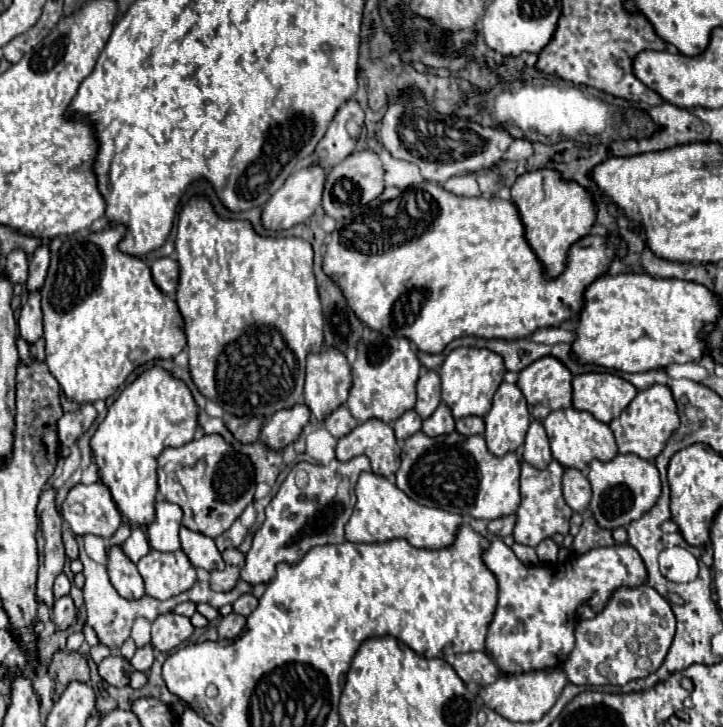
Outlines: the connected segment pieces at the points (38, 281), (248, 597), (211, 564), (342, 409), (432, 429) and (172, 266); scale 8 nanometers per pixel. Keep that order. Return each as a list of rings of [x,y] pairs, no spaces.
[[[43,244],[41,248],[37,248],[33,258],[29,260],[29,278],[27,278],[29,290],[37,290],[43,286],[47,268],[49,268],[49,246]]]
[[[243,594],[235,604],[233,604],[233,612],[241,614],[241,616],[249,616],[255,608],[257,608],[259,600],[253,594]]]
[[[181,526],[181,550],[187,554],[187,558],[191,560],[193,566],[197,568],[205,568],[205,570],[221,570],[225,568],[225,562],[221,558],[221,552],[215,546],[215,540],[193,532],[185,526]]]
[[[341,404],[337,410],[333,410],[327,418],[325,418],[325,428],[335,436],[335,438],[341,438],[345,434],[349,434],[355,426],[357,426],[357,420],[351,416],[349,408],[345,404]]]
[[[441,402],[437,406],[437,410],[423,420],[423,432],[427,436],[439,436],[439,434],[447,434],[455,430],[455,418],[449,412],[449,406],[445,402]]]
[[[159,258],[151,264],[151,270],[153,270],[153,278],[157,286],[165,294],[175,298],[175,290],[179,284],[179,264],[173,258]]]

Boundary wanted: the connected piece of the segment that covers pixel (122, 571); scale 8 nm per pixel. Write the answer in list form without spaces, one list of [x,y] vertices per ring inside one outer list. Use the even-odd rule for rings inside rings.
[[[121,546],[107,548],[107,572],[111,584],[123,598],[137,600],[145,594],[141,574],[137,566],[129,560],[129,556],[121,550]]]

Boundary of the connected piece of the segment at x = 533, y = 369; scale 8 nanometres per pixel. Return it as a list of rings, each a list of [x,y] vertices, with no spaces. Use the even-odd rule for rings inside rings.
[[[543,356],[519,374],[517,384],[535,420],[543,420],[549,412],[571,406],[571,378],[569,368],[555,356]]]

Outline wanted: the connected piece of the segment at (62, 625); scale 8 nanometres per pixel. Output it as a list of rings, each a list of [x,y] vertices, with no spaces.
[[[63,596],[63,598],[55,600],[53,624],[57,626],[57,630],[67,630],[75,620],[77,620],[77,610],[75,610],[71,596]]]

